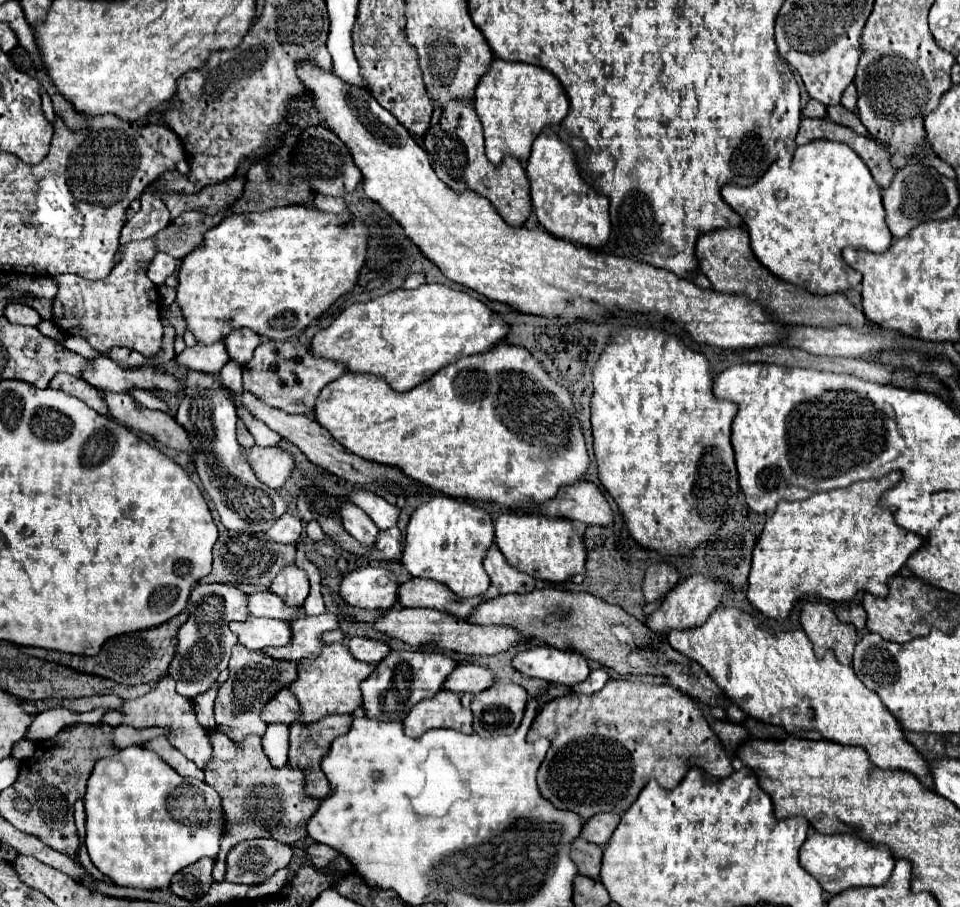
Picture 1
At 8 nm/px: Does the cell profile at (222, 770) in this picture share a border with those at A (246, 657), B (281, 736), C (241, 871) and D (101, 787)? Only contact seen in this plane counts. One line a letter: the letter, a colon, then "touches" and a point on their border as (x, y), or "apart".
A: touches (233, 740)
B: touches (268, 757)
C: touches (251, 838)
D: touches (223, 813)

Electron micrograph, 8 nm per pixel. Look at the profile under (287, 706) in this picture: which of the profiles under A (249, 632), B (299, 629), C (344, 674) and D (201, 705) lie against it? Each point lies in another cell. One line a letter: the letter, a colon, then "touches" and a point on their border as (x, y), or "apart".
A: apart
B: apart
C: touches (297, 701)
D: apart

